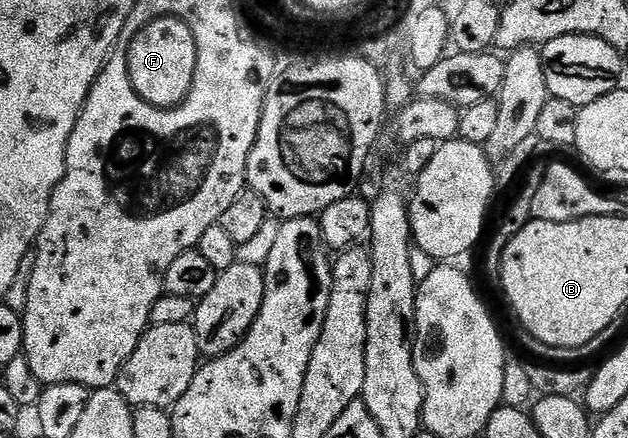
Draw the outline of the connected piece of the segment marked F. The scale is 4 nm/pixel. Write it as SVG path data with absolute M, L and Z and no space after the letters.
M156 17L131 41L127 55L132 89L156 109L170 109L188 97L197 70L197 43L191 25L179 17Z

